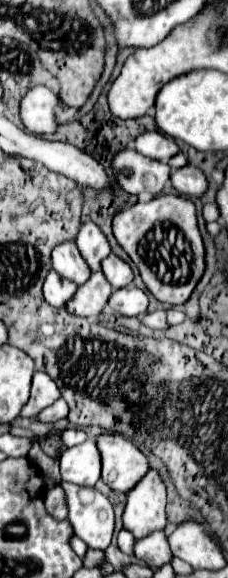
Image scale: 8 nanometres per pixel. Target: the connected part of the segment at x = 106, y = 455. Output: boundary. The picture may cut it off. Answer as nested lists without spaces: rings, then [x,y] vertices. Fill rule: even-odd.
[[[101,435],[95,439],[103,459],[101,479],[115,491],[131,491],[151,469],[141,449],[123,435]]]

